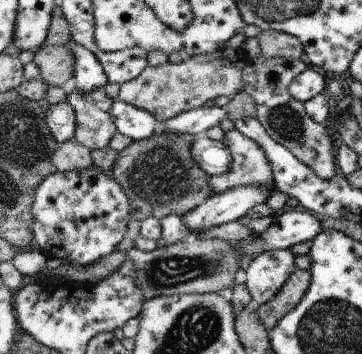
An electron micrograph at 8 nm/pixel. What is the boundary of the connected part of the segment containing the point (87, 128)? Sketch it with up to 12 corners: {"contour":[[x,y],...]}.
{"contour":[[106,88],[72,91],[74,138],[92,151],[117,132]]}

